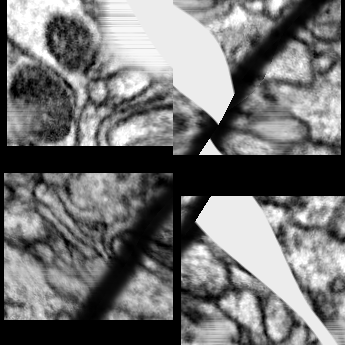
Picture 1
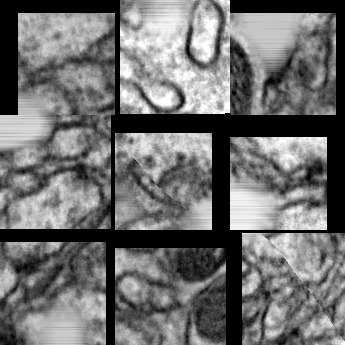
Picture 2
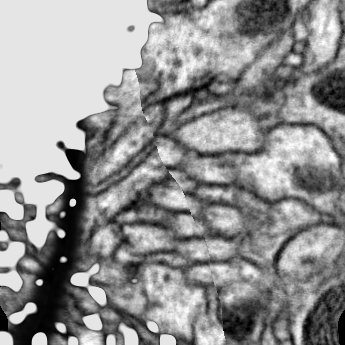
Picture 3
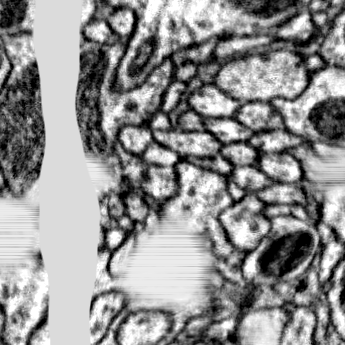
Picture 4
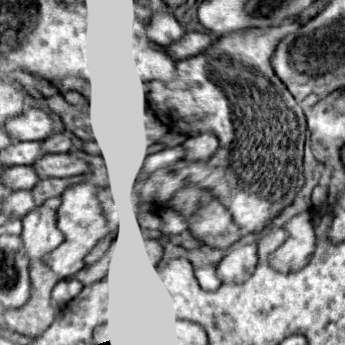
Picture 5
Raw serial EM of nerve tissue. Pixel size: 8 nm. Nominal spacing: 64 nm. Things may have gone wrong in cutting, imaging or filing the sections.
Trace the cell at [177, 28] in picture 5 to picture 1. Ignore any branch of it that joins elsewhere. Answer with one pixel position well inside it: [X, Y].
[129, 83]

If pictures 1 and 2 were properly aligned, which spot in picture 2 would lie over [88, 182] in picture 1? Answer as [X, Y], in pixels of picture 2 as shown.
[299, 246]

